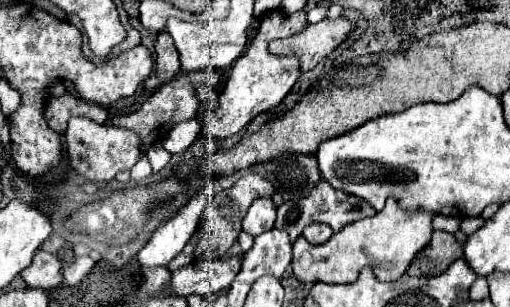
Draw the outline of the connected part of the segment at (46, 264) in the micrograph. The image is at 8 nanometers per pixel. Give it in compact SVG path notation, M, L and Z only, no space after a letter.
M42 250L34 254L32 264L26 270L22 270L20 276L24 278L28 288L40 288L40 290L58 288L64 282L62 264L58 262L58 258Z

